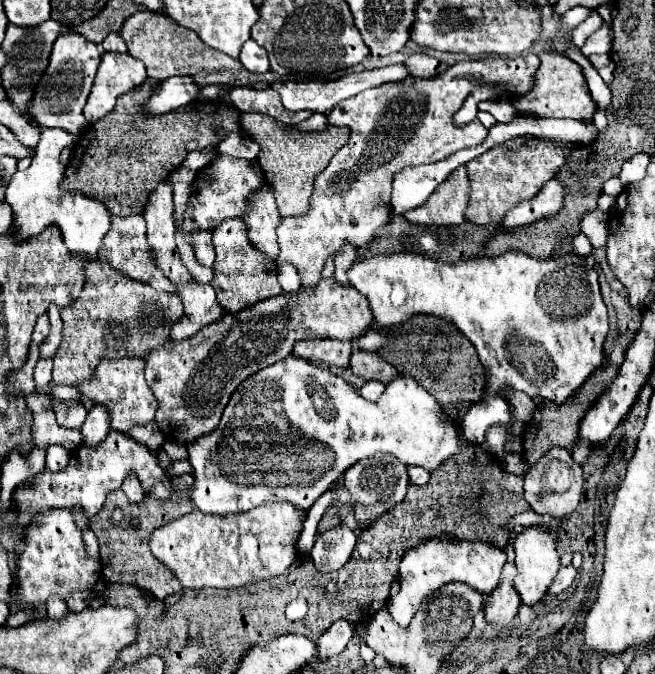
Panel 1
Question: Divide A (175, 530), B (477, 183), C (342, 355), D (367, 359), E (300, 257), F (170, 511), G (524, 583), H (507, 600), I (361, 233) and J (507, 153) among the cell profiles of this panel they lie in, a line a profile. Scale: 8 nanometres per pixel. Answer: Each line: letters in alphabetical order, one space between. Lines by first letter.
A
B J
C
D
E I
F
G
H

